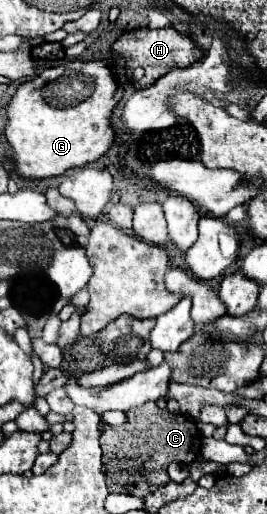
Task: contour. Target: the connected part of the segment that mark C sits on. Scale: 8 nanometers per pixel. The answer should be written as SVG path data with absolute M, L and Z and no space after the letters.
M144 403L142 407L128 411L128 423L106 427L100 437L100 445L104 451L108 491L146 497L170 481L166 469L172 461L190 465L200 457L202 435L190 417L158 409L156 403Z

